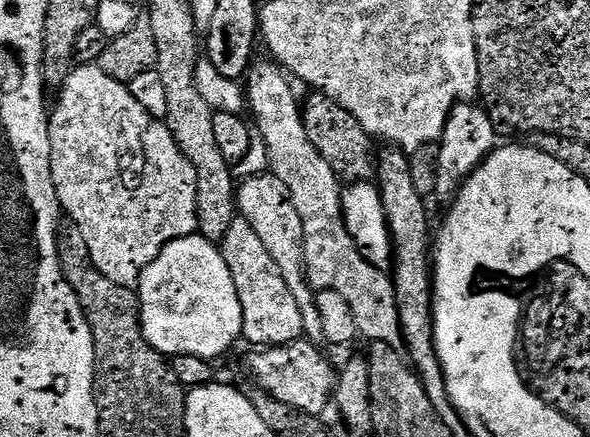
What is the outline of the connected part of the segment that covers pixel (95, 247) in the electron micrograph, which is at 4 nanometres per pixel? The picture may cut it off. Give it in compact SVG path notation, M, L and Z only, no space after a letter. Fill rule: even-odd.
M77 65L73 72L67 76L64 85L59 89L61 95L57 99L57 104L52 104L49 117L49 136L51 137L51 181L55 181L55 193L61 203L62 212L69 215L68 222L83 233L83 238L87 240L87 250L91 252L91 261L95 261L95 269L103 273L115 285L136 288L141 281L141 274L159 253L171 241L182 239L188 235L198 234L197 229L197 174L191 165L191 161L179 149L175 137L169 132L168 126L162 120L151 117L135 97L131 97L128 86L115 77L107 77L99 65Z

